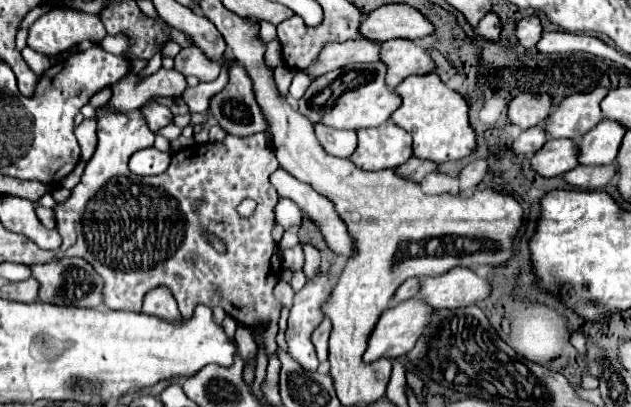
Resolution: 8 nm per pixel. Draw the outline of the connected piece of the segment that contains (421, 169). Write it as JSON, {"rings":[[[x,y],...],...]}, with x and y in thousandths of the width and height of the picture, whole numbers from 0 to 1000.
{"rings":[[[651,386],[651,391],[642,396],[639,405],[626,410],[626,425],[629,425],[632,435],[648,440],[648,445],[667,450],[670,435],[674,435],[677,425],[683,425],[689,410],[693,410],[693,400],[686,400],[686,396],[661,396],[658,386]]]}

